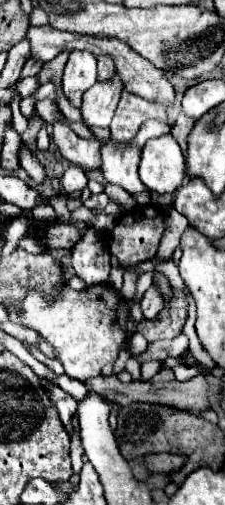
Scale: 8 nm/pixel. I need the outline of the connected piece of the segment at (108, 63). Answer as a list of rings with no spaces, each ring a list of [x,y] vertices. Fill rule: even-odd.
[[[98,56],[98,80],[106,80],[114,76],[114,60],[110,56]]]

